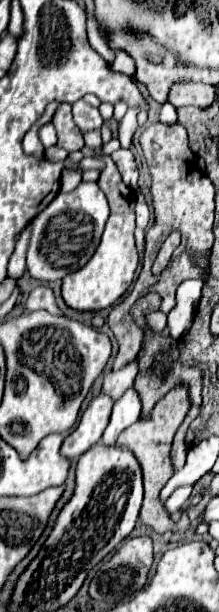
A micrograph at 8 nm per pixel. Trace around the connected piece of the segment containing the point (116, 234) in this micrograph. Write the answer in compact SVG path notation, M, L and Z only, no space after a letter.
M86 132L84 134L86 146L90 146L96 154L94 158L104 162L104 168L100 170L98 186L104 190L108 202L110 202L110 218L106 222L106 230L102 234L102 242L96 248L94 256L88 260L84 268L78 272L72 272L64 276L62 280L62 298L66 304L74 310L102 310L112 306L132 284L134 272L138 266L138 254L136 254L136 244L134 244L134 206L136 206L136 194L122 182L120 172L116 170L116 164L108 154L102 154L102 140L100 132Z

